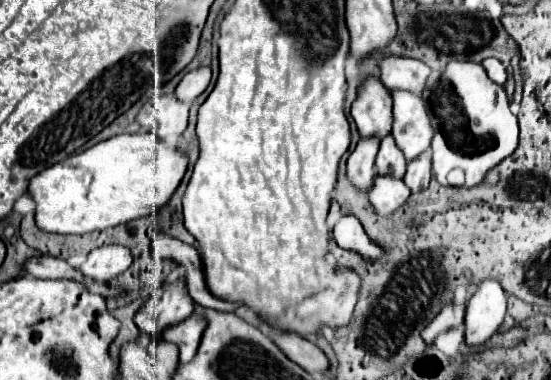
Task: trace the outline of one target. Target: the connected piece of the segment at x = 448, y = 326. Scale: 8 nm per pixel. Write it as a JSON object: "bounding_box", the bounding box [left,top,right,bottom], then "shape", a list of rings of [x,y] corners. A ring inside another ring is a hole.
{"bounding_box":[422,304,464,344],"shape":[[[454,304],[444,306],[442,312],[434,318],[434,322],[430,322],[430,326],[422,330],[422,338],[426,344],[432,344],[438,338],[438,334],[458,328],[462,322],[464,322],[464,306],[454,306]]]}

